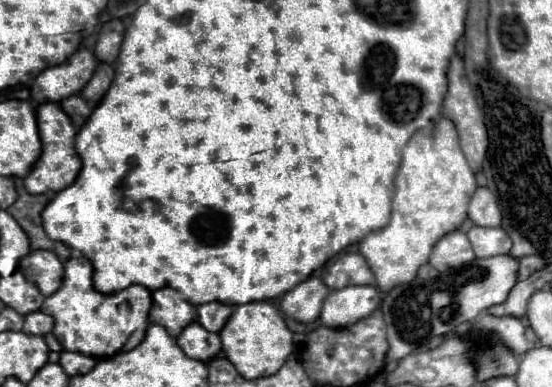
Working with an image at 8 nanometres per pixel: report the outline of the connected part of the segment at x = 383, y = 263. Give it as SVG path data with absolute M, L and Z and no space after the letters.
M450 119L434 121L432 129L420 129L402 151L402 165L394 179L396 195L392 199L390 223L360 241L360 253L366 257L382 291L410 283L420 265L428 263L430 251L440 237L456 231L466 219L468 201L474 195L476 177L460 145Z

